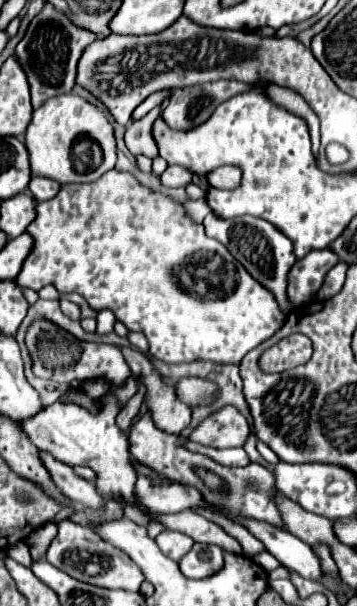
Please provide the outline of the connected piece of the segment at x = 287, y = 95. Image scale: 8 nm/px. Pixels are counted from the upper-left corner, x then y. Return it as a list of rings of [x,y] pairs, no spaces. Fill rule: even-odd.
[[[269,84],[269,94],[273,94],[273,100],[281,102],[281,106],[285,106],[289,112],[293,112],[293,114],[307,120],[309,132],[311,132],[311,142],[313,142],[313,154],[317,156],[319,138],[321,138],[321,134],[319,134],[319,116],[313,112],[309,102],[297,90],[277,86],[277,84]]]

